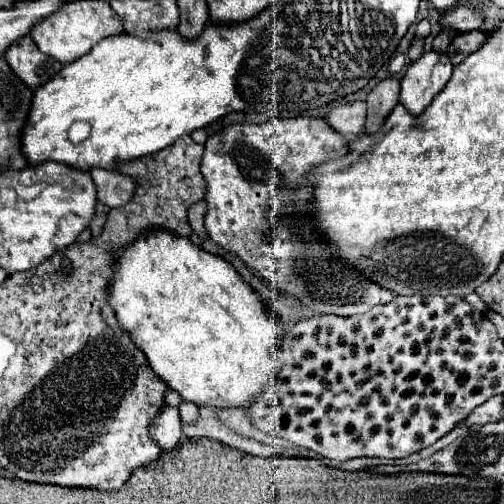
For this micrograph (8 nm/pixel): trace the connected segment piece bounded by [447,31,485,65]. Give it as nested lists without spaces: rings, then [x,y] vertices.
[[[469,31],[469,33],[459,33],[451,45],[449,45],[449,57],[451,57],[451,63],[457,65],[461,63],[465,57],[469,57],[485,39],[485,33],[481,31]]]

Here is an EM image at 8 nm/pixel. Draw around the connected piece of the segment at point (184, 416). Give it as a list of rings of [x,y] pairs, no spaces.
[[[181,401],[179,403],[179,417],[181,417],[181,421],[191,423],[197,417],[197,405],[189,403],[189,401]]]

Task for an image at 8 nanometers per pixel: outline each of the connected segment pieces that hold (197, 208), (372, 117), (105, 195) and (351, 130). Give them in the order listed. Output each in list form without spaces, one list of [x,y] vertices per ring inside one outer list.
[[[199,201],[189,209],[189,223],[193,231],[197,231],[201,239],[207,239],[207,233],[203,229],[203,215],[205,215],[205,201]]]
[[[387,77],[375,85],[375,93],[369,93],[367,97],[367,133],[373,133],[381,127],[385,115],[389,115],[389,109],[395,107],[399,101],[399,79]]]
[[[91,167],[91,179],[97,187],[97,199],[107,205],[107,207],[121,207],[131,195],[133,195],[133,179],[129,181],[127,175],[121,175],[117,171],[109,171],[109,169],[99,169],[99,167]]]
[[[365,101],[337,105],[337,107],[333,107],[325,115],[325,121],[327,121],[329,127],[333,127],[345,139],[353,139],[353,137],[363,133],[363,125],[365,125]]]

